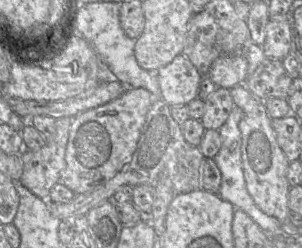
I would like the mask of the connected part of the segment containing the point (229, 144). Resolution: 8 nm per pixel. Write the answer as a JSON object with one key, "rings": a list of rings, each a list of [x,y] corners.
{"rings":[[[234,106],[226,122],[218,129],[221,136],[221,148],[213,158],[222,175],[222,182],[218,194],[223,200],[230,202],[235,209],[240,209],[247,213],[264,232],[281,230],[281,223],[275,217],[265,214],[256,205],[247,190],[242,162],[242,138],[239,129],[239,123],[242,117],[242,110]]]}

